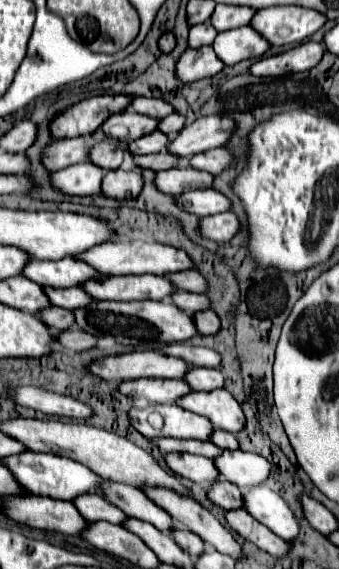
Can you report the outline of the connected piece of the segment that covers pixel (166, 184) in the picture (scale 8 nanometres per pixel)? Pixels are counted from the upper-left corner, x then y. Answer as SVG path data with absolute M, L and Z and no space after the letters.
M191 167L185 169L167 169L155 173L155 187L167 195L181 195L183 191L193 191L193 189L207 189L211 187L213 175L205 171L197 171Z

